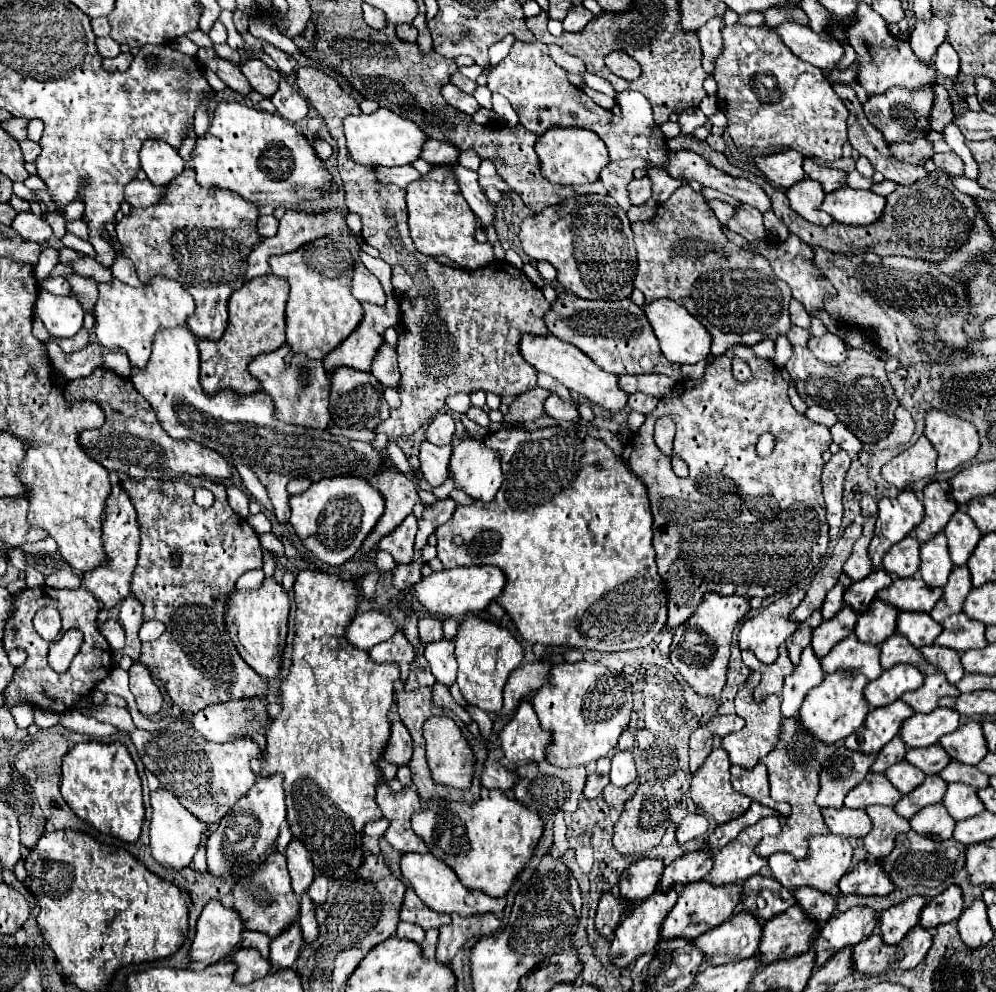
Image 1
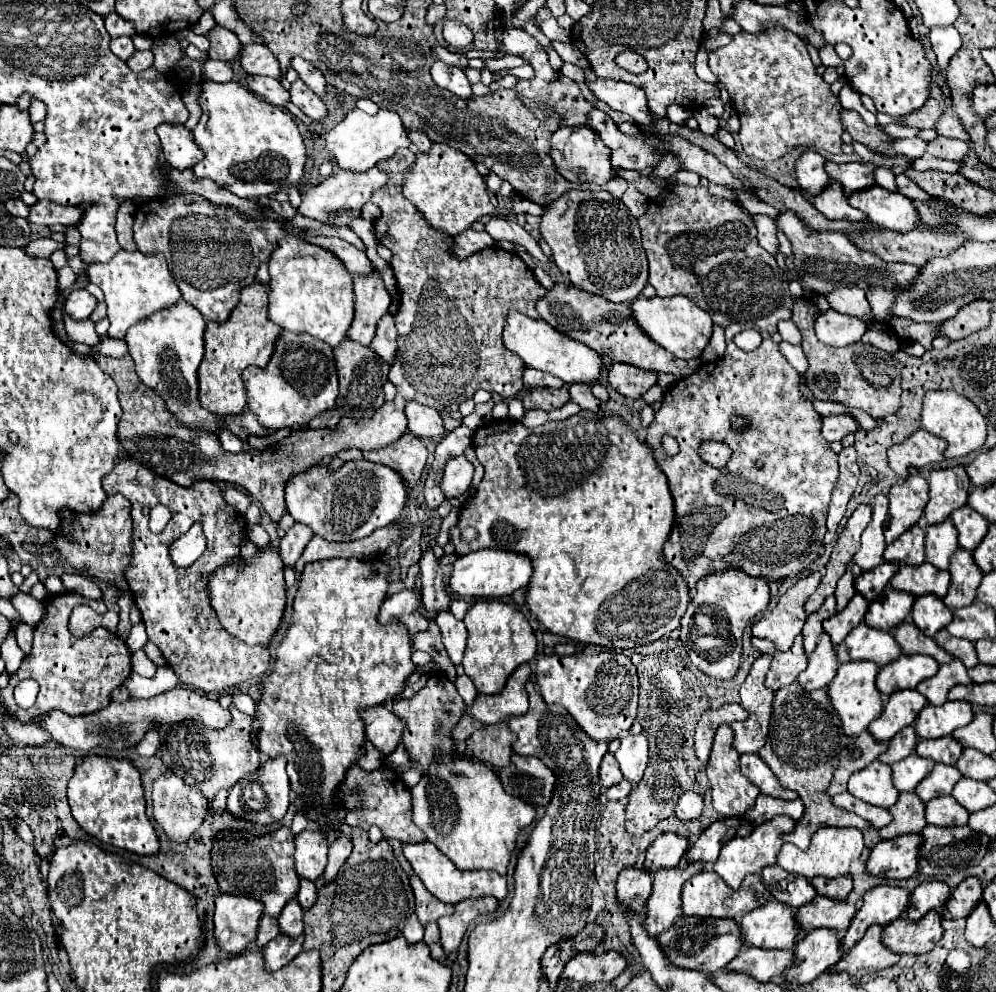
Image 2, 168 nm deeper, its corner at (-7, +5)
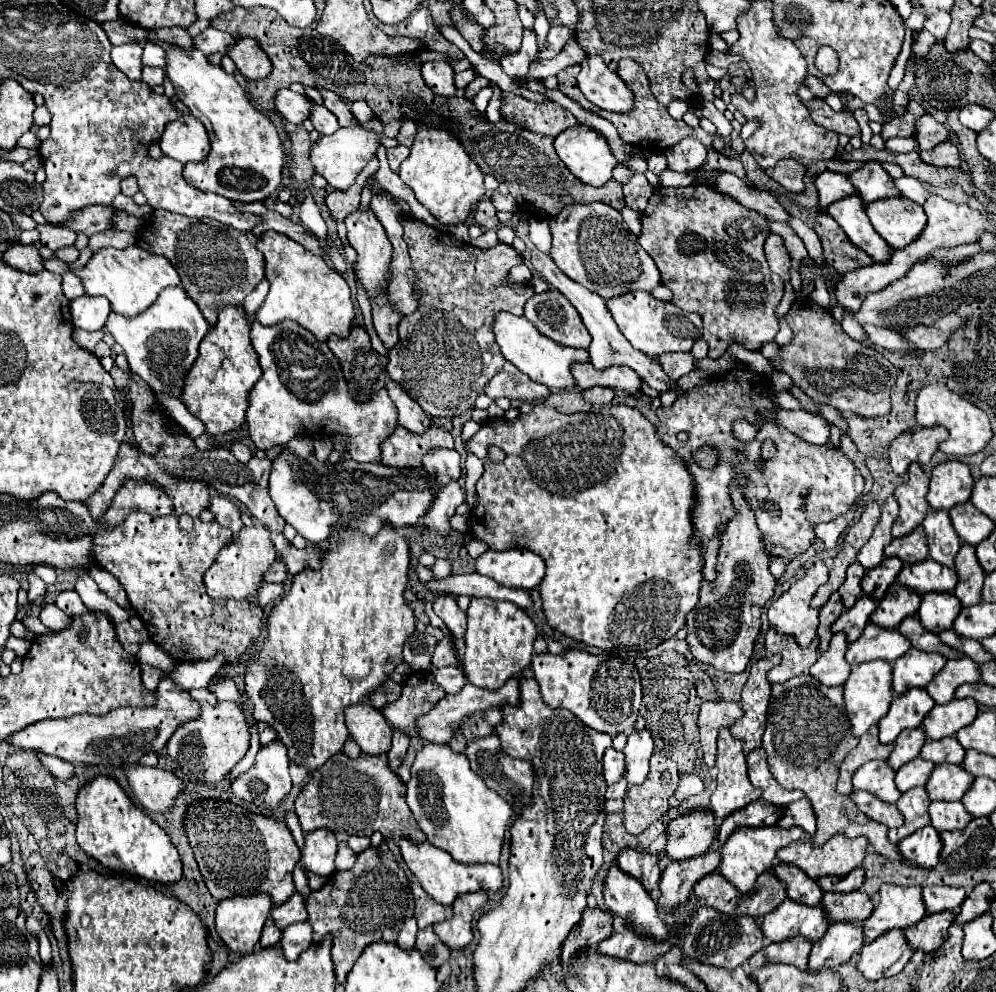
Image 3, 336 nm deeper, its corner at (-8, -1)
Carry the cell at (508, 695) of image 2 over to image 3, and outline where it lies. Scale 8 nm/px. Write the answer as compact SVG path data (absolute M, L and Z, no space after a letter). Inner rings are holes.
M516 678L508 680L508 684L504 684L504 688L500 688L498 692L488 692L484 688L476 688L474 684L466 684L464 690L460 690L456 694L446 694L442 700L436 702L436 706L428 714L420 716L416 720L416 732L422 740L436 742L436 744L446 744L452 738L452 732L456 728L460 728L460 722L466 716L470 716L472 712L488 710L488 708L502 708L504 704L518 704L518 696L520 696L520 690L518 690L518 680Z

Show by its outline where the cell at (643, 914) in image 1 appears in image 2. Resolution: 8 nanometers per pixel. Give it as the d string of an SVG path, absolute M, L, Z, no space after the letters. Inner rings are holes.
M691 862L687 866L667 868L653 874L653 892L645 904L645 930L659 936L671 928L681 912L681 888L697 872L705 868L703 862Z

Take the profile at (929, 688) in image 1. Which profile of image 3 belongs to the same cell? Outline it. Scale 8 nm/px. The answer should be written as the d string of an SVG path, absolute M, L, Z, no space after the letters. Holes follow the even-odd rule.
M968 656L960 660L948 660L946 666L932 678L926 686L926 692L936 700L936 704L946 704L954 698L954 692L960 684L978 682L980 680L980 666L970 660Z

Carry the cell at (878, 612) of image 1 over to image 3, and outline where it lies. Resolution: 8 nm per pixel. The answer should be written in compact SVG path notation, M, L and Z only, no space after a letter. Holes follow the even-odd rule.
M894 582L892 588L888 588L886 596L880 600L870 620L884 628L898 628L898 624L906 616L912 616L918 612L918 606L920 606L920 594Z

